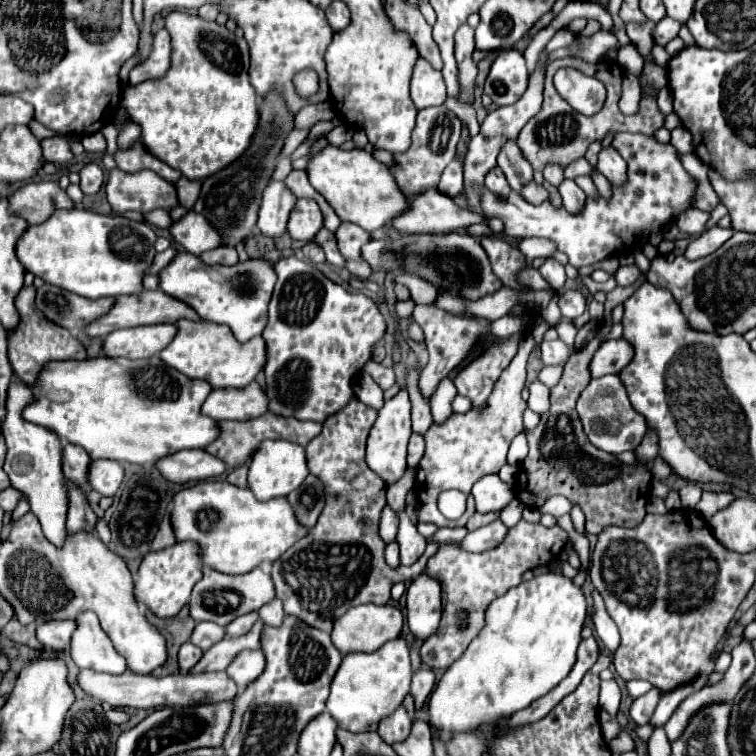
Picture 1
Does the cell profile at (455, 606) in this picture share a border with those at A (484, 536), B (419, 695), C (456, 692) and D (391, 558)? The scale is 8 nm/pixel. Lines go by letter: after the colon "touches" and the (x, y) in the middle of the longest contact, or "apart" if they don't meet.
A: touches (483, 550)
B: touches (430, 668)
C: touches (481, 626)
D: apart

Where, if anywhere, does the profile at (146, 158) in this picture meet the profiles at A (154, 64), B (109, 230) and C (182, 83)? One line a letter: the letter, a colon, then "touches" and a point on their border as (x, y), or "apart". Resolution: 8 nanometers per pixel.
A: apart
B: apart
C: touches (159, 158)

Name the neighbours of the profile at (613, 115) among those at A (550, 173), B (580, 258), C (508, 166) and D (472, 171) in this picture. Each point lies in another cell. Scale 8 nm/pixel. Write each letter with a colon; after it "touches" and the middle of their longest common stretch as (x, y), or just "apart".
A: touches (553, 164)
B: touches (634, 132)
C: touches (523, 157)
D: touches (541, 104)

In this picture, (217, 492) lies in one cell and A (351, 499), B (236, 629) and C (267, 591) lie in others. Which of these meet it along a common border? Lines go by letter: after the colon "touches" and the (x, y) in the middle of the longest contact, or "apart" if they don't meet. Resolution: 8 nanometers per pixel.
A: touches (291, 546)
B: apart
C: touches (231, 574)

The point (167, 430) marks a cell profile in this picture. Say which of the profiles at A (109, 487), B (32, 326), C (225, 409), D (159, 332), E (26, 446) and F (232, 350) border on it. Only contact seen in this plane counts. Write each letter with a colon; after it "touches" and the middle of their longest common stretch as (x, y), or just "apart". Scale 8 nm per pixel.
A: touches (109, 459)
B: touches (56, 359)
C: touches (202, 405)
D: touches (128, 357)
E: touches (34, 423)
F: touches (184, 374)

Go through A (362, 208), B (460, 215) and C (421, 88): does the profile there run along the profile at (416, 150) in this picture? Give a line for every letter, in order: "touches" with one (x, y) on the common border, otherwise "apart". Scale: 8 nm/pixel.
A: touches (398, 183)
B: touches (423, 191)
C: touches (430, 106)

